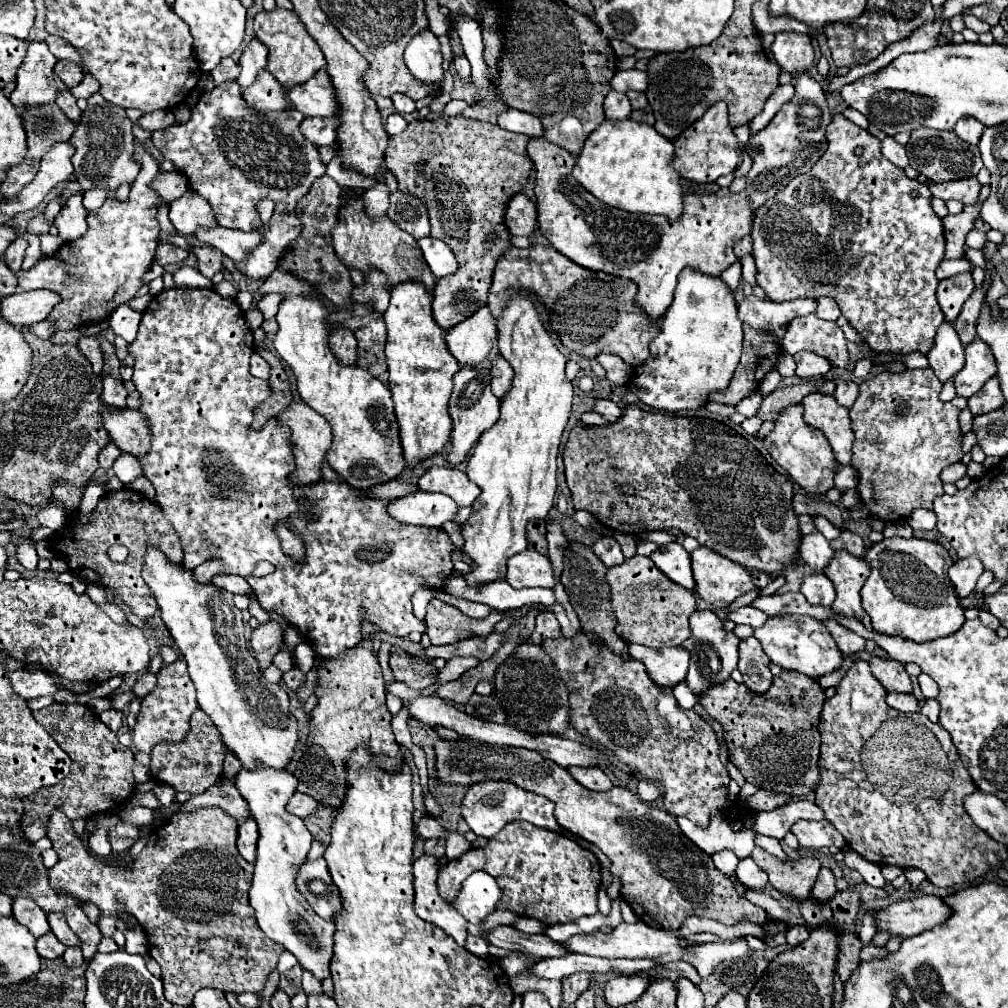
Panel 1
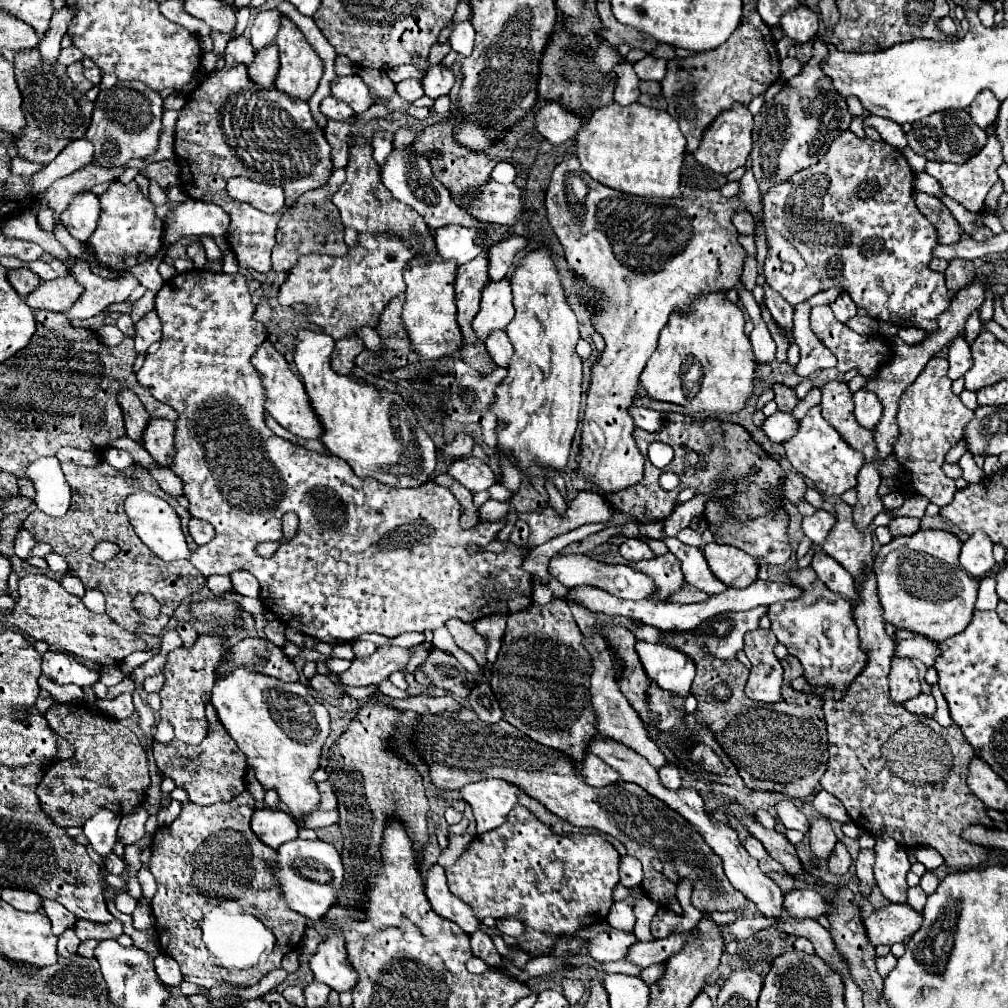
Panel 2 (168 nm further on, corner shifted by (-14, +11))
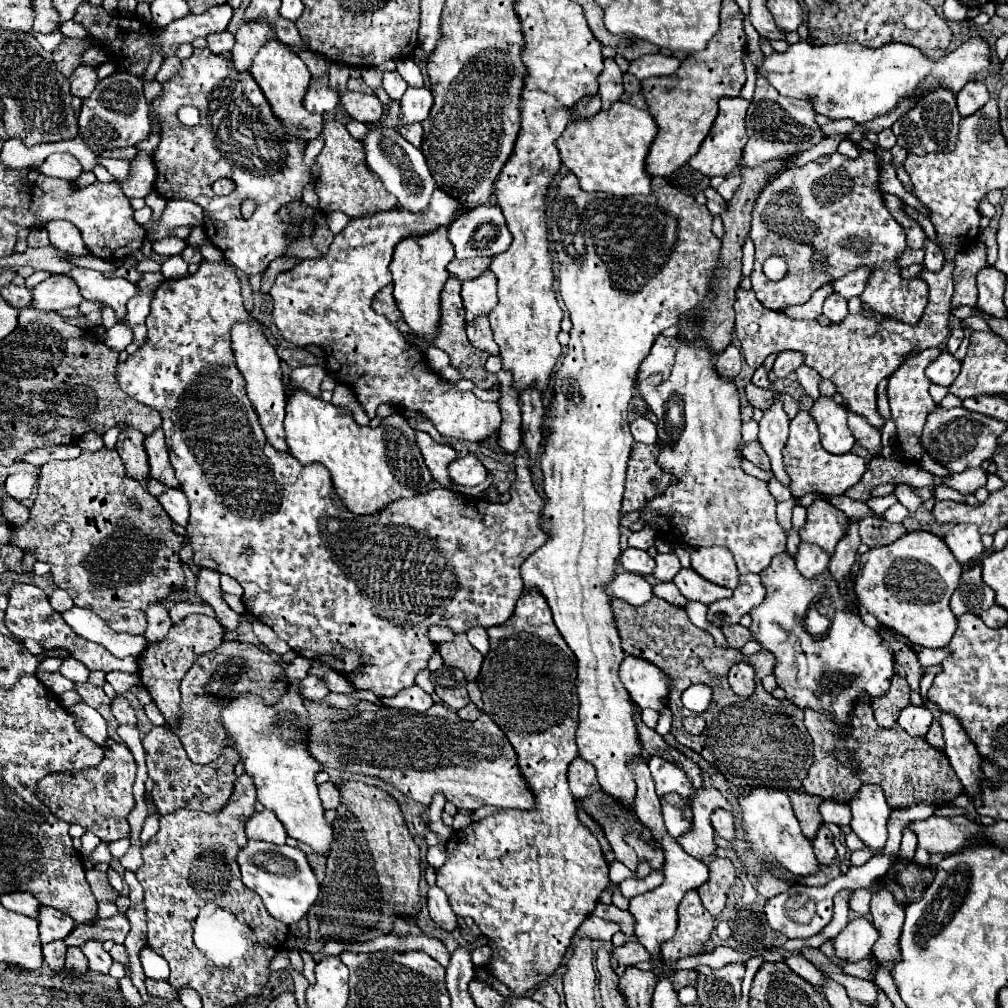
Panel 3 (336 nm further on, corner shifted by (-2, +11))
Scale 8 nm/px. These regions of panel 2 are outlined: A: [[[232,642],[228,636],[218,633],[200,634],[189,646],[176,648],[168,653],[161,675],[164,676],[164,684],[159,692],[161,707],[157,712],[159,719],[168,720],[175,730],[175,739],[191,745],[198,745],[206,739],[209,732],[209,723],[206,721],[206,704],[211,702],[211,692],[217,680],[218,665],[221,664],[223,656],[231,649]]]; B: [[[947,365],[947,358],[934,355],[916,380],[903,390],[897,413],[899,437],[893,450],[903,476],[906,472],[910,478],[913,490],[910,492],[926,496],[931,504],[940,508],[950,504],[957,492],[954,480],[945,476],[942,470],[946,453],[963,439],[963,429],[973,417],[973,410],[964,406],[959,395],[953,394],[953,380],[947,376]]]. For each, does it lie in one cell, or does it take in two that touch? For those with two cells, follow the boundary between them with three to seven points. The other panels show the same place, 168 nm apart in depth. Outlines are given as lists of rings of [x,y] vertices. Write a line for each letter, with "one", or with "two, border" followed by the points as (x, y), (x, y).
A: one
B: one

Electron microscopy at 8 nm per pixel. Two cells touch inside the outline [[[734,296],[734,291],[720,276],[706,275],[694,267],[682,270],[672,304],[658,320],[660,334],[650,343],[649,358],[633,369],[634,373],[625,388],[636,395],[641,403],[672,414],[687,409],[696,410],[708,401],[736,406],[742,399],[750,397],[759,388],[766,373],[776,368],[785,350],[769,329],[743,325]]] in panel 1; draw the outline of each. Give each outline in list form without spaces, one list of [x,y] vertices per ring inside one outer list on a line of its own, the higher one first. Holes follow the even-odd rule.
[[[694,267],[682,270],[674,291],[673,301],[658,320],[660,334],[651,341],[650,355],[645,363],[633,369],[626,389],[636,395],[641,403],[667,413],[696,410],[709,401],[709,394],[725,389],[734,374],[743,350],[743,323],[739,319],[734,291],[720,276],[706,275]]]
[[[750,325],[743,326],[743,350],[740,362],[736,367],[732,379],[725,389],[714,391],[709,394],[709,401],[716,403],[726,403],[726,405],[736,406],[742,399],[750,397],[759,388],[760,381],[769,371],[778,365],[778,359],[782,357],[784,348],[781,342],[777,341],[769,329],[754,329]]]

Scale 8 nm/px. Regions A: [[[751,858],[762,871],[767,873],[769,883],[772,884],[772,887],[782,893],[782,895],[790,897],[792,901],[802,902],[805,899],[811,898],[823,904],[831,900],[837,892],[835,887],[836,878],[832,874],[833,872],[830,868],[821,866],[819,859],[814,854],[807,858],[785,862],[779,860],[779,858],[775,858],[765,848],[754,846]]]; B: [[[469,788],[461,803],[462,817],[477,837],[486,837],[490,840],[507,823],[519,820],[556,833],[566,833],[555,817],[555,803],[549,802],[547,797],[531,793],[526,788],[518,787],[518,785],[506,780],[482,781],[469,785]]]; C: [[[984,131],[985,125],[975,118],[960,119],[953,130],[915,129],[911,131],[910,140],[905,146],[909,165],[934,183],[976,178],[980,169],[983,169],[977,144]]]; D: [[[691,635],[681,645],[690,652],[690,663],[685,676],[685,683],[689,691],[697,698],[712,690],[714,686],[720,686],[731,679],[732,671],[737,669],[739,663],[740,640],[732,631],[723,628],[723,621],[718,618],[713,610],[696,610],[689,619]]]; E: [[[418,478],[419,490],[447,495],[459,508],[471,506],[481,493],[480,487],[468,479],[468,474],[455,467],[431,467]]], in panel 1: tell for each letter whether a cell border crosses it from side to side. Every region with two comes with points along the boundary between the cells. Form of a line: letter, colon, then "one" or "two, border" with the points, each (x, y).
A: two, border (821, 866), (811, 887), (809, 897)
B: one
C: two, border (953, 130), (966, 142), (976, 145)
D: one
E: one

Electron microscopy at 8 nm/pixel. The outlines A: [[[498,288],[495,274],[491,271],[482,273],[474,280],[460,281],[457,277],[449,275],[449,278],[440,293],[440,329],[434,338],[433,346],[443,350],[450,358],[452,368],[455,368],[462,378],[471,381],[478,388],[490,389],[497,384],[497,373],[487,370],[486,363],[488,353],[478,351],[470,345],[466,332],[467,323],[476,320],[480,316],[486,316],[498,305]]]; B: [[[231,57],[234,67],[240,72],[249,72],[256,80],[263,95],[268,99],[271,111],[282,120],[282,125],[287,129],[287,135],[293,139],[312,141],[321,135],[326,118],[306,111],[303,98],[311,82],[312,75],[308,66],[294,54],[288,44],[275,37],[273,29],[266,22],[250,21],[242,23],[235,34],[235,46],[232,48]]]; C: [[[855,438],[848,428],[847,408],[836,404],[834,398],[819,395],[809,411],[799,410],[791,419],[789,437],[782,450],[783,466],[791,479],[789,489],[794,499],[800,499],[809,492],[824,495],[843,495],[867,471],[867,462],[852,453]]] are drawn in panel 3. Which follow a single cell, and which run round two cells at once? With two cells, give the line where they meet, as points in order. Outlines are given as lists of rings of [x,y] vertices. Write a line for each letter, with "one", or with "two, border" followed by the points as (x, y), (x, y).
A: two, border (462, 281), (460, 297), (466, 323)
B: two, border (274, 37), (271, 36), (253, 56), (249, 70)
C: two, border (809, 410), (817, 426), (821, 445), (831, 453), (841, 454), (850, 451)

